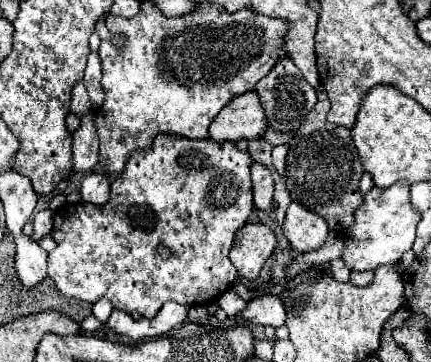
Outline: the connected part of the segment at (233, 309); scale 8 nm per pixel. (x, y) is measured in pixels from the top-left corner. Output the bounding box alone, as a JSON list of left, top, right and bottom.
[219,290,247,316]

